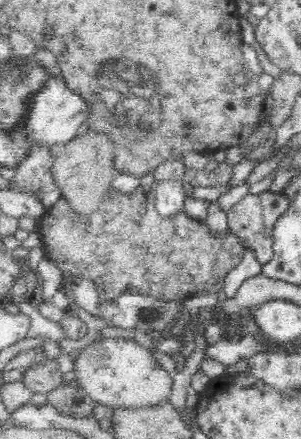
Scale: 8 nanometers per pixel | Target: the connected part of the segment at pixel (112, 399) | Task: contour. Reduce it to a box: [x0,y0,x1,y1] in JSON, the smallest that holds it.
[74,338,173,408]

